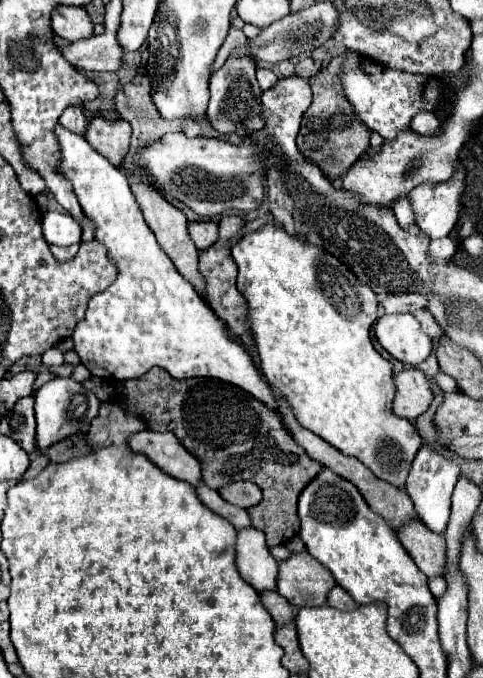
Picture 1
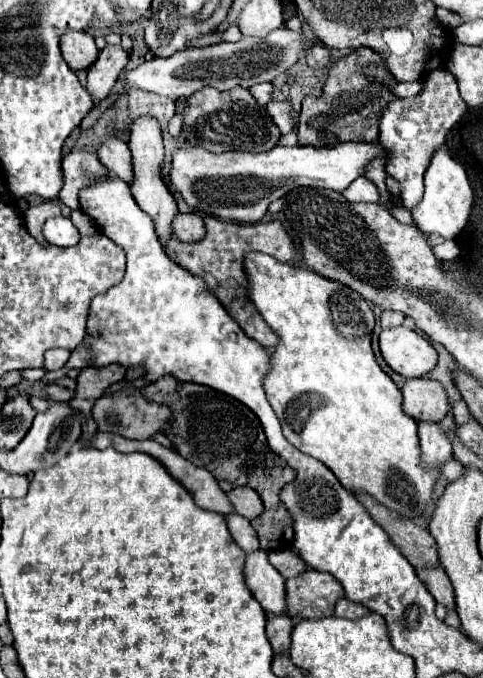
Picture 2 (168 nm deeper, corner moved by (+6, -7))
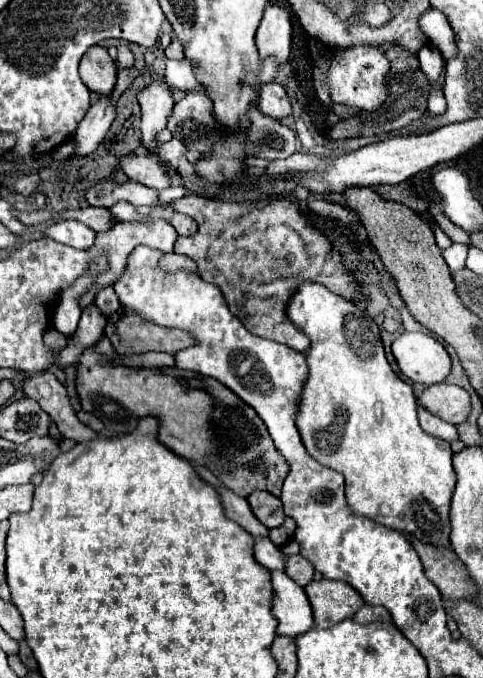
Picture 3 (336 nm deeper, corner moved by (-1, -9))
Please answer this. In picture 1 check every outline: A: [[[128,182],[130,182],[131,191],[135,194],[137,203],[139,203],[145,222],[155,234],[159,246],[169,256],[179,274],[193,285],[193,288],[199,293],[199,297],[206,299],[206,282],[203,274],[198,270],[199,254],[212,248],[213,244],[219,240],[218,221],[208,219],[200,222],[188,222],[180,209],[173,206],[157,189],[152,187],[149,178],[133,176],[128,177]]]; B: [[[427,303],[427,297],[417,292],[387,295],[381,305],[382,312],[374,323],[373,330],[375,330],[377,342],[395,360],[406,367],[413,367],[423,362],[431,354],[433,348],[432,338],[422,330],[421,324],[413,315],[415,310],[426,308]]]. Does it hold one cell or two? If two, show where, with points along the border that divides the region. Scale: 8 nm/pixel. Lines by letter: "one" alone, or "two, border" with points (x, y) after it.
A: two, border (188, 222), (188, 235), (199, 253)
B: two, border (382, 312), (397, 312), (412, 313)

